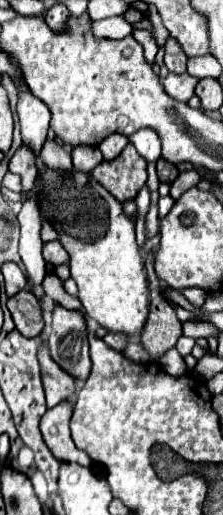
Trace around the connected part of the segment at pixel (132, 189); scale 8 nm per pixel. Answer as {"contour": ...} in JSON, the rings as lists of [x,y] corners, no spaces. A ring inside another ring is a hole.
{"contour":[[[128,144],[118,158],[100,162],[92,170],[92,178],[110,190],[114,198],[128,202],[134,200],[146,184],[146,162],[142,162],[142,156],[138,156],[136,148]]]}

